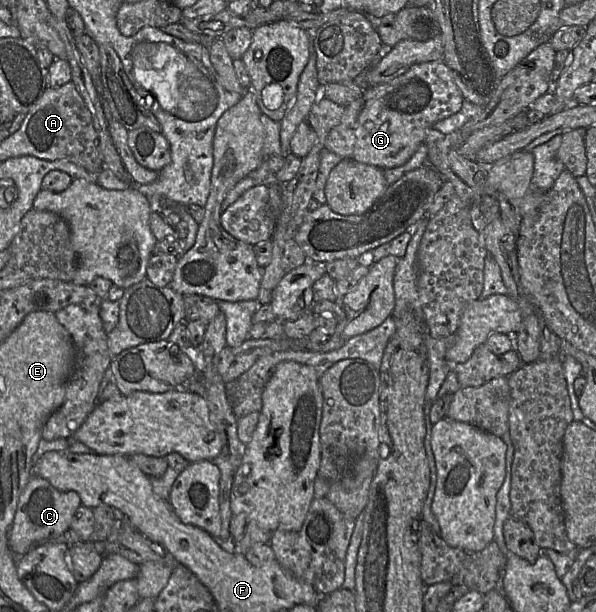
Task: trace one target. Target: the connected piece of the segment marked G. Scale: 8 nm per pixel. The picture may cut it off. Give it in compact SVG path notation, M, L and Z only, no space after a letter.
M443 59L414 64L387 83L368 86L361 98L345 108L341 122L330 131L325 148L342 159L381 169L401 166L423 144L426 130L457 113L463 101L453 74Z

